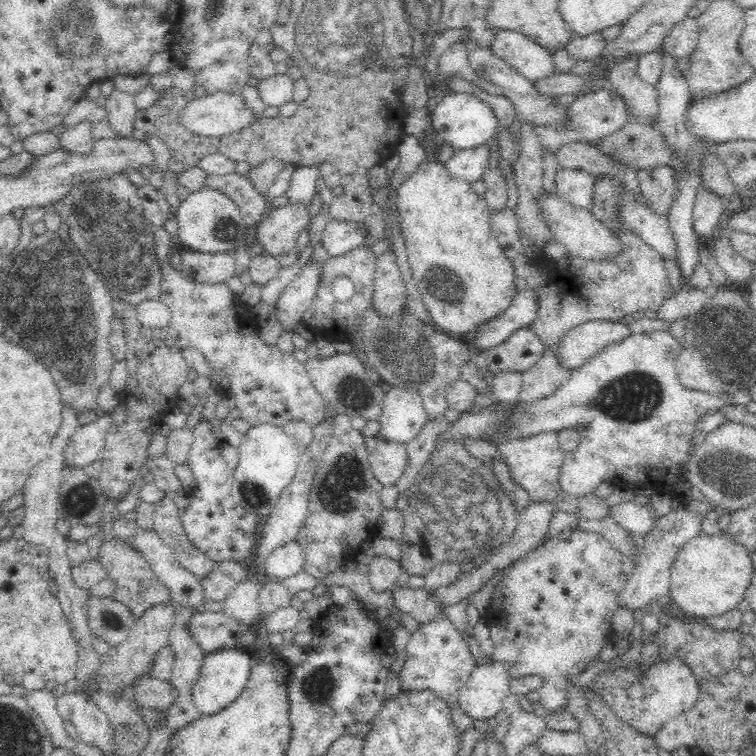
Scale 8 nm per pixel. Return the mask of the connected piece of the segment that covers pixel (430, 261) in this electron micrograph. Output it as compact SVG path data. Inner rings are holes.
M424 159L398 183L393 204L400 218L409 269L418 285L418 298L432 316L431 323L435 328L454 338L461 338L471 334L486 319L494 318L508 308L516 294L513 264L496 242L488 219L490 210L483 195L474 192L471 182L452 177L444 163Z

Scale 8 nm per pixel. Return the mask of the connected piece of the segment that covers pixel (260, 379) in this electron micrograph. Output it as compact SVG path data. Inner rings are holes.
M166 260L161 267L161 292L158 299L171 312L168 325L170 344L175 344L174 346L182 351L188 348L198 350L216 376L225 378L225 382L220 386L224 395L233 397L241 419L251 426L271 424L278 427L283 427L290 420L304 420L313 427L326 422L330 408L314 388L305 365L297 361L292 353L282 350L277 343L268 344L262 341L262 337L258 335L258 324L254 319L256 314L250 307L246 308L242 298L230 289L227 282L208 284L187 280L180 271L173 269L169 262L170 260Z

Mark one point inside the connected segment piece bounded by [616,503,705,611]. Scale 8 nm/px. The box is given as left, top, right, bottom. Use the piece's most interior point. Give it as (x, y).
(650, 579)

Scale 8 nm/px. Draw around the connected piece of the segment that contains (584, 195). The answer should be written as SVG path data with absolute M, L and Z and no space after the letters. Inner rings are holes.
M559 167L555 174L555 192L572 206L590 210L595 176L582 169Z

